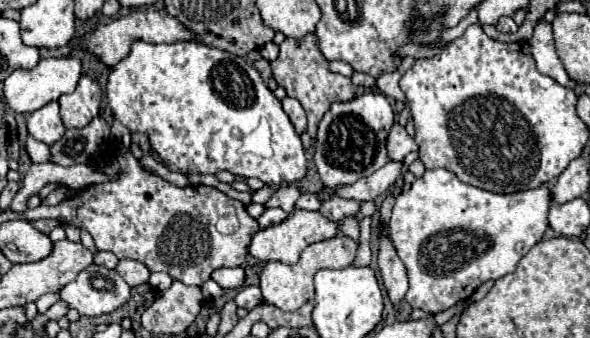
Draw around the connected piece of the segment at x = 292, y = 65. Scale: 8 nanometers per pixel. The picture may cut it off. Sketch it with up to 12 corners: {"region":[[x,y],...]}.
{"region":[[316,33],[284,39],[272,75],[308,115],[308,133],[330,103],[356,87],[332,73]]}

